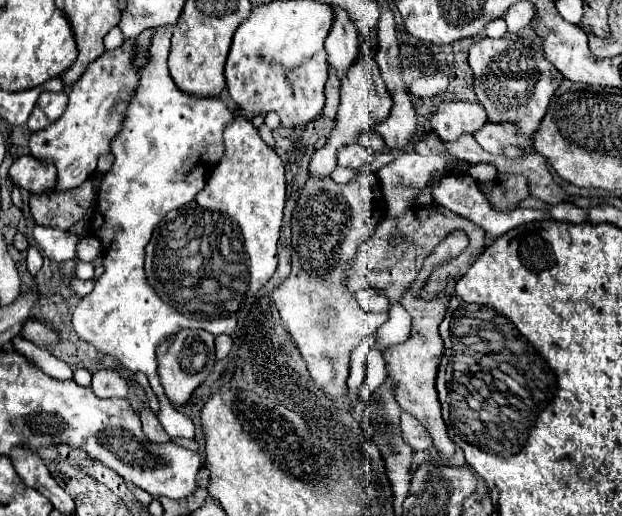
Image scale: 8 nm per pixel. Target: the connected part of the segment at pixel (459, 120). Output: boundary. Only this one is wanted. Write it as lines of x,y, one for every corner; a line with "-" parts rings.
441,102
431,116
431,128
443,140
455,140
461,134
473,134
487,122
483,106
477,102

